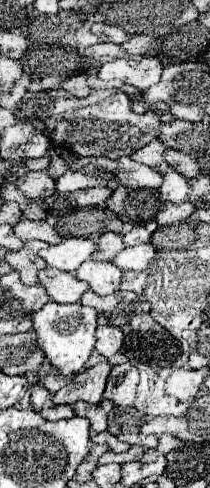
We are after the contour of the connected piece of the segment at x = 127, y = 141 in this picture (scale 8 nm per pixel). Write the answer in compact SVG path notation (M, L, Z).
M117 91L115 95L103 99L97 105L77 109L71 119L59 121L57 127L53 129L51 141L55 145L59 145L59 147L65 147L65 149L73 151L79 157L111 157L111 159L119 159L123 155L135 153L137 149L141 149L143 145L153 141L157 137L157 129L159 129L159 115L155 115L153 111L135 113L131 109L129 97L125 93L121 93L121 91Z

